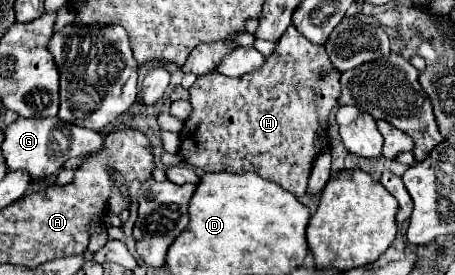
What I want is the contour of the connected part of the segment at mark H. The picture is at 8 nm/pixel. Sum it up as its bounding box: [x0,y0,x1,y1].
[178,27,340,197]

